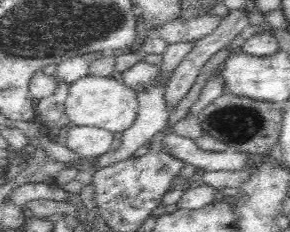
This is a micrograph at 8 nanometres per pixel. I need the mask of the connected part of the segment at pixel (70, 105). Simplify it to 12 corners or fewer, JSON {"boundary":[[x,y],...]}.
{"boundary":[[110,77],[70,84],[64,122],[131,128],[138,96]]}

